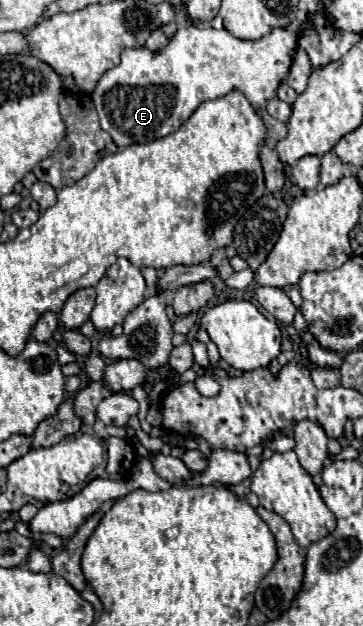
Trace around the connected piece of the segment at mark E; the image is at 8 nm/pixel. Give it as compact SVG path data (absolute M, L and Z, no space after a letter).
M182 25L160 51L150 51L146 47L124 49L120 65L106 71L92 93L92 101L100 117L100 127L118 147L156 141L174 133L198 109L200 103L224 97L232 89L242 91L252 107L260 111L268 99L276 97L276 87L286 79L296 41L298 33L288 29L274 29L270 35L258 41L242 41L230 35L226 29L214 29L210 25Z

